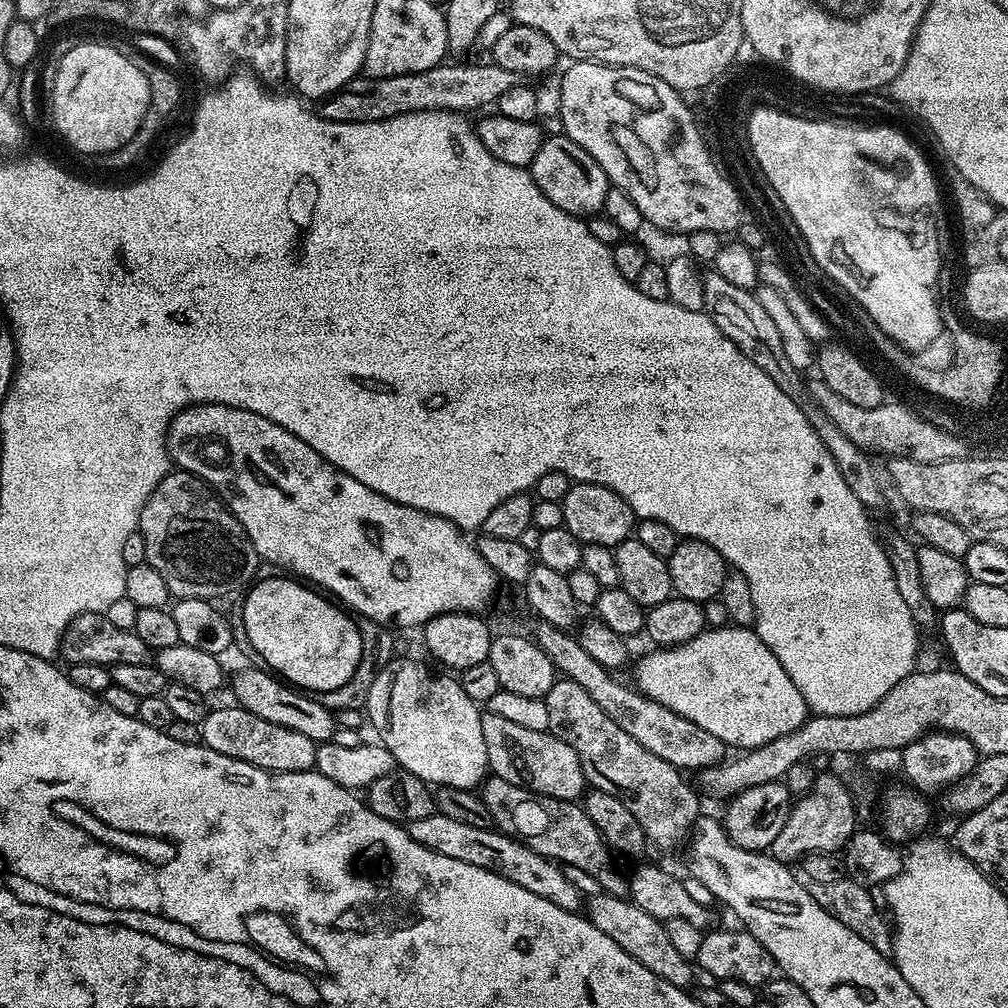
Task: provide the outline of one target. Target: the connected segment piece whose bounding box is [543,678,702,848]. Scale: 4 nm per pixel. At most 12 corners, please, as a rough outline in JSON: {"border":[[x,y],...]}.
{"border":[[578,682],[544,695],[548,731],[655,847],[702,812],[681,769],[634,742]]}

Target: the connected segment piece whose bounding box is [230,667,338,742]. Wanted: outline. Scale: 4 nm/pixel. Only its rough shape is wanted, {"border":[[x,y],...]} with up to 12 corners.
{"border":[[244,668],[235,703],[266,722],[331,741],[333,709],[271,671]]}

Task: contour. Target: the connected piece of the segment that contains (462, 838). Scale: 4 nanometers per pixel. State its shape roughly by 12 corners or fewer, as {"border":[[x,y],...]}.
{"border":[[442,815],[410,838],[579,913],[578,886],[555,860],[499,830]]}

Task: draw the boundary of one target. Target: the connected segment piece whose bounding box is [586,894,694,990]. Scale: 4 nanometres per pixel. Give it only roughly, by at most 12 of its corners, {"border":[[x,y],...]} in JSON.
{"border":[[591,897],[586,919],[630,958],[685,990],[693,961],[631,899]]}

